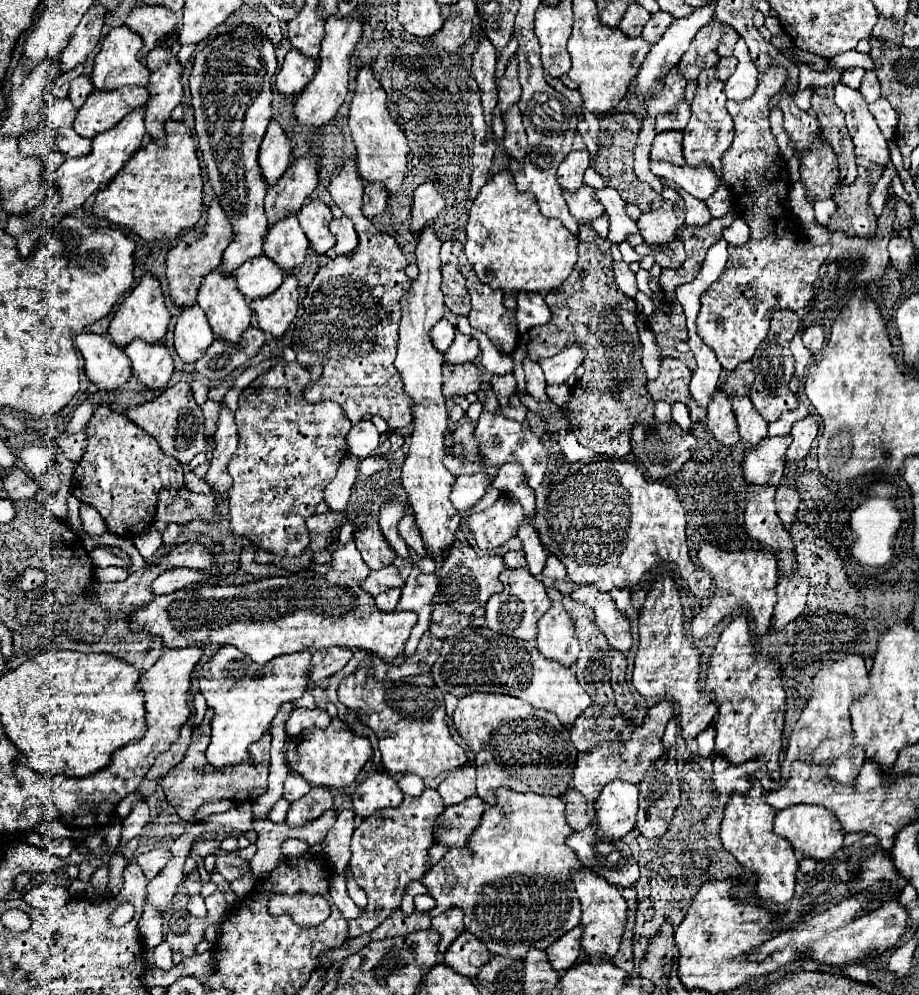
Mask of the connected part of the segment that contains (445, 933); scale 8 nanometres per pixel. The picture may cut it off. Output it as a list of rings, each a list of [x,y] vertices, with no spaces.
[[[451,907],[443,913],[439,913],[437,917],[433,917],[433,929],[441,933],[441,943],[439,943],[439,959],[441,959],[445,949],[453,943],[451,939],[455,939],[463,931],[463,913],[461,913],[461,909]]]

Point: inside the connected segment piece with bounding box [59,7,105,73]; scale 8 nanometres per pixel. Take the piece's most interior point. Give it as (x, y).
(86, 37)

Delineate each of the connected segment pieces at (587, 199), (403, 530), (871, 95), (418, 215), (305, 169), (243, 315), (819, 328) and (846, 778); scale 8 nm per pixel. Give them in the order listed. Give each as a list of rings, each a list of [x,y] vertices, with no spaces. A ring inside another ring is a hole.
[[[581,185],[581,189],[577,189],[577,193],[563,191],[563,197],[567,201],[571,215],[579,221],[591,223],[593,219],[597,219],[599,215],[605,213],[603,205],[593,197],[593,187],[589,187],[589,185]]]
[[[405,515],[399,523],[399,535],[405,539],[405,543],[417,551],[417,555],[425,557],[425,545],[423,545],[423,539],[421,539],[421,533],[419,533],[419,527],[415,523],[415,517],[413,515]]]
[[[865,71],[865,77],[861,81],[859,91],[861,91],[861,95],[865,97],[867,103],[873,103],[873,101],[877,101],[881,97],[879,95],[879,81],[877,81],[875,71]]]
[[[423,183],[423,185],[419,185],[415,189],[415,195],[413,195],[409,231],[411,233],[421,233],[423,227],[429,225],[439,215],[439,211],[443,207],[445,207],[445,199],[436,184]]]
[[[309,157],[297,159],[277,181],[275,187],[269,187],[265,197],[265,215],[267,223],[273,225],[277,219],[287,217],[289,213],[297,215],[299,209],[307,203],[309,195],[317,187],[317,165],[309,165]]]
[[[219,269],[217,273],[213,271],[203,277],[197,305],[205,311],[215,337],[235,345],[251,325],[253,311],[245,303],[245,297],[241,297],[241,291],[235,285],[235,277],[223,275]]]
[[[809,325],[803,329],[803,343],[807,349],[811,349],[813,353],[821,351],[825,345],[825,331],[823,325]]]
[[[845,655],[839,661],[833,661],[833,667],[829,667],[829,681],[821,681],[821,685],[815,685],[815,705],[813,709],[803,709],[799,721],[793,727],[793,733],[789,737],[785,751],[785,761],[781,768],[781,779],[773,780],[766,776],[765,770],[758,771],[758,779],[766,791],[775,791],[785,785],[790,777],[791,763],[803,761],[803,763],[815,763],[823,765],[831,761],[829,777],[837,783],[853,783],[859,775],[859,769],[865,761],[865,753],[861,747],[853,745],[853,729],[851,729],[851,717],[849,717],[849,705],[869,689],[867,669],[861,655]]]

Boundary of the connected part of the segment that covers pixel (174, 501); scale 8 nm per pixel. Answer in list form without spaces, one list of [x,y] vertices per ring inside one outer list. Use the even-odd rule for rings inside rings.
[[[185,487],[177,495],[171,495],[169,489],[163,489],[157,501],[155,519],[157,531],[163,531],[167,523],[186,524],[195,519],[215,521],[215,495],[191,493]]]

